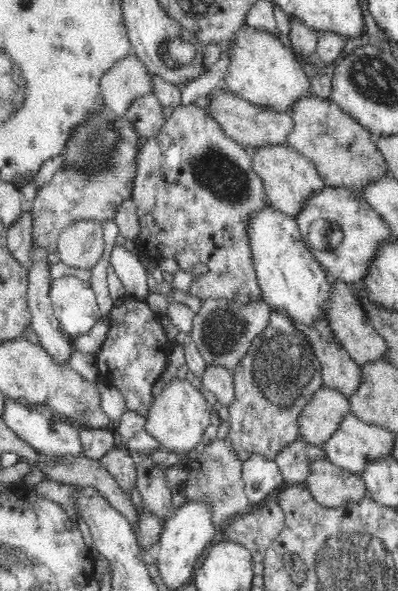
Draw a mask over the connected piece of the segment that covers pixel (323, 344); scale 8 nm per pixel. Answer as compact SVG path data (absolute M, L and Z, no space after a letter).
M317 322L312 326L295 324L306 333L314 353L320 359L324 385L350 398L361 385L362 366L339 343L327 322Z

